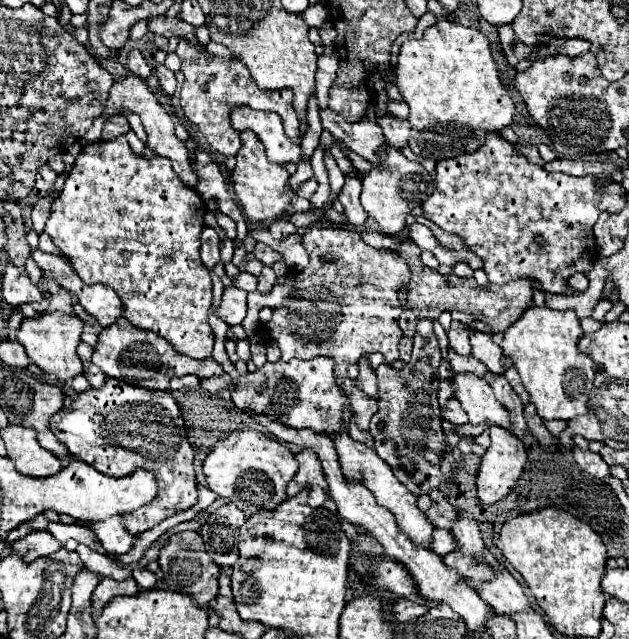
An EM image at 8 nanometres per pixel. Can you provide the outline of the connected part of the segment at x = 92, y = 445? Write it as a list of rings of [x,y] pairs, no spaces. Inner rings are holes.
[[[109,378],[101,388],[81,392],[69,408],[53,414],[49,418],[49,428],[57,440],[67,446],[73,458],[87,462],[101,474],[123,478],[139,468],[153,472],[159,488],[153,502],[131,514],[123,514],[123,526],[129,534],[137,536],[167,516],[197,504],[193,446],[187,440],[191,420],[185,422],[171,392],[151,392]]]

